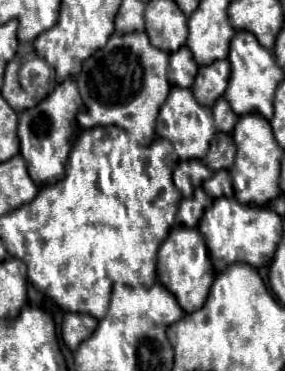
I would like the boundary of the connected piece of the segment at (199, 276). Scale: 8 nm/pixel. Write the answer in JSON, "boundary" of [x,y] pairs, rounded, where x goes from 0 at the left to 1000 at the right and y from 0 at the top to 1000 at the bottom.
{"boundary":[[[621,609],[593,625],[586,647],[558,668],[551,744],[558,744],[558,760],[579,765],[579,776],[593,776],[593,787],[607,787],[621,798],[621,814],[635,819],[635,830],[649,841],[677,841],[677,836],[705,830],[705,819],[719,819],[740,760],[754,749],[754,728],[747,728],[747,712],[726,685],[719,647],[712,647],[705,625],[691,625],[691,615]]]}

